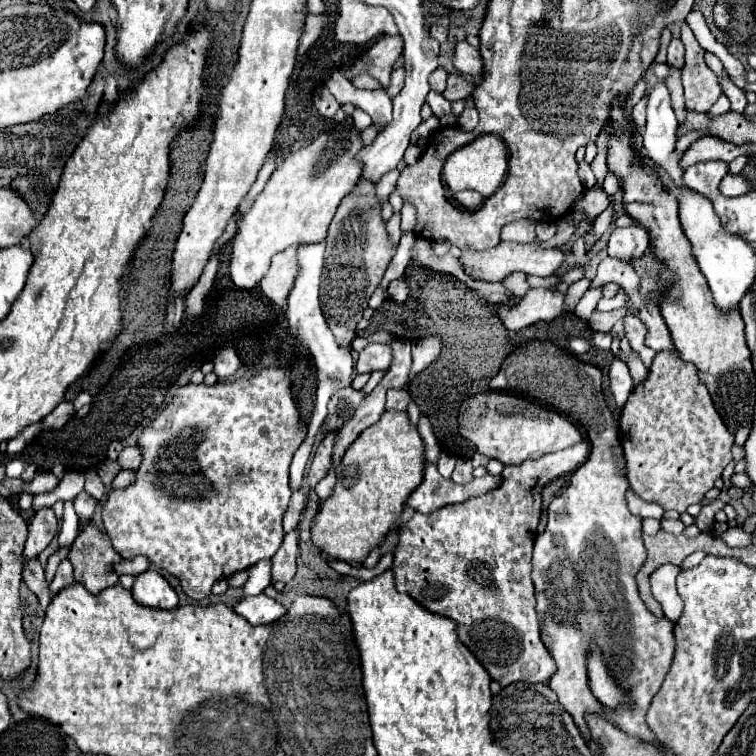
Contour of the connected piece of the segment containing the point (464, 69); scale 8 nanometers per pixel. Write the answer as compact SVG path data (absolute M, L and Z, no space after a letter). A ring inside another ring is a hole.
M460 41L456 45L456 53L454 53L454 67L462 73L468 75L472 79L480 79L480 75L484 75L484 63L480 59L480 53L476 47L468 45L466 41Z

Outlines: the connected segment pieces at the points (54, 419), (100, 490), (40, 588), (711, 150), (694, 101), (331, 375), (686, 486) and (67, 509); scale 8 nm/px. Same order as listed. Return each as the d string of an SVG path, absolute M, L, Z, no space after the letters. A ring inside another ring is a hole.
M60 401L60 405L58 405L50 415L46 415L46 417L40 421L40 427L42 427L42 429L62 427L72 415L74 415L74 405L72 405L70 401Z
M89 470L85 472L85 491L88 491L89 495L92 497L96 497L98 501L102 499L102 495L106 493L106 487L104 487L104 483L100 481L100 477L95 470Z
M38 557L26 561L26 565L22 567L22 579L24 579L24 583L40 597L42 611L46 611L52 593L50 593L50 589L46 587L46 581L44 581L44 567L40 565Z
M704 135L686 149L686 153L680 159L680 165L686 171L688 167L692 167L692 163L704 163L704 159L720 159L724 163L730 163L740 155L748 155L746 145L732 145L720 137Z
M682 23L680 39L686 47L686 63L682 69L686 109L708 112L722 93L717 77L704 63L704 49L694 39L688 23Z
M324 241L314 243L314 245L304 245L298 249L298 275L294 281L294 287L288 295L286 301L286 317L290 325L304 325L298 335L302 337L302 343L308 347L314 365L316 365L316 373L318 373L318 387L316 387L316 405L314 405L314 415L316 417L326 417L326 405L330 401L330 397L338 391L344 389L352 383L352 375L354 375L354 367L356 361L352 357L352 347L346 345L342 347L340 343L336 343L336 337L332 335L328 323L324 321L324 313L320 309L320 277L322 277L322 267L324 267Z
M662 351L654 357L654 363L648 371L648 379L634 387L630 393L620 419L620 441L626 455L626 467L628 467L628 479L632 489L650 503L660 505L662 509L674 509L678 513L684 513L690 505L700 503L714 487L714 481L722 475L724 467L730 463L730 449L734 445L732 433L722 423L718 411L714 409L712 397L708 395L708 389L700 383L696 375L696 367L690 363L684 363L678 353Z
M74 499L64 503L64 517L62 517L62 525L60 525L60 533L58 533L58 543L60 547L72 543L78 535L78 515L74 511Z

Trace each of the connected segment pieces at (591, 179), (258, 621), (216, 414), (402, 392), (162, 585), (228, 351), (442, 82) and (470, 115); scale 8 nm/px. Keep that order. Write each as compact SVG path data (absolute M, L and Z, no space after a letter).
M586 161L578 163L578 177L580 177L580 181L582 181L582 185L584 185L586 189L588 189L590 185L596 183L596 177L594 177L594 171L592 171L592 165L586 163Z
M264 593L242 599L234 605L233 609L250 625L270 625L286 615L286 609L276 599L270 599Z
M278 367L260 369L256 375L252 375L248 379L240 379L234 383L218 381L212 387L208 387L204 383L200 383L200 385L188 383L188 385L180 387L176 391L174 399L162 411L162 415L158 419L154 419L138 437L138 447L140 447L140 451L144 451L144 459L142 459L140 467L134 471L136 481L124 489L114 489L108 493L108 501L102 507L102 521L104 521L108 537L112 539L112 545L124 559L132 559L136 555L146 555L152 561L152 565L178 577L180 585L188 597L192 597L192 599L208 597L212 585L218 579L226 579L232 573L244 571L262 559L270 559L282 545L282 537L284 537L282 517L288 509L290 495L292 495L292 491L288 487L288 467L290 467L290 461L292 461L296 449L304 441L304 437L306 435L304 435L304 427L300 423L300 413L296 409L292 393L290 393L290 377L286 375L284 369L278 369Z
M390 389L386 395L386 409L398 411L398 413L406 413L410 403L414 403L414 399L408 389Z
M148 569L138 575L132 595L140 605L158 607L158 609L174 609L178 607L178 595L174 587L154 569Z
M230 345L222 347L222 351L216 353L216 357L214 357L214 373L218 375L220 381L232 377L238 371L238 367L240 367L240 359L238 359L236 351Z
M438 67L436 71L432 71L432 75L428 77L430 89L436 91L436 93L442 93L446 89L446 77L448 77L448 71L442 69L442 67Z
M466 107L464 113L458 117L458 127L462 131L472 131L478 125L478 111L472 107Z

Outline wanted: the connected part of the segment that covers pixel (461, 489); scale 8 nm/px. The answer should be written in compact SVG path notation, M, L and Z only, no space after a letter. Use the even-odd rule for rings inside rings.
M426 463L424 479L408 497L408 505L414 511L430 513L430 511L436 511L444 505L460 503L462 499L486 495L488 491L494 491L496 487L500 487L500 483L502 483L502 475L486 475L486 477L470 481L468 485L456 485L454 481L442 479L436 465Z

